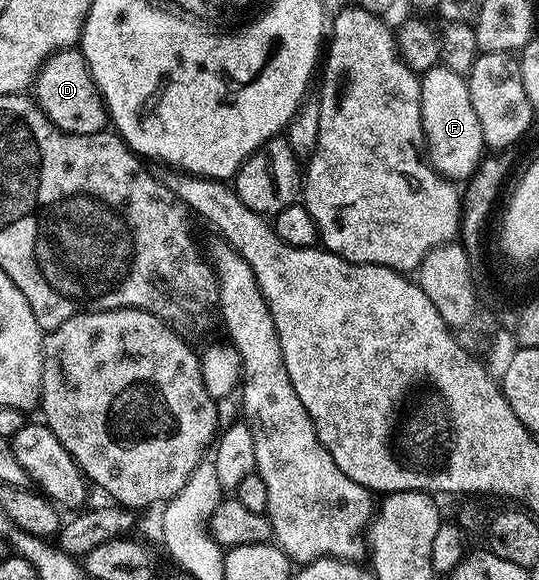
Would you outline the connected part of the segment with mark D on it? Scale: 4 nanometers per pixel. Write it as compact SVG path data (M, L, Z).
M68 49L52 53L35 77L33 98L60 131L70 135L88 135L108 130L109 116L103 103L103 94L93 81L82 50Z

